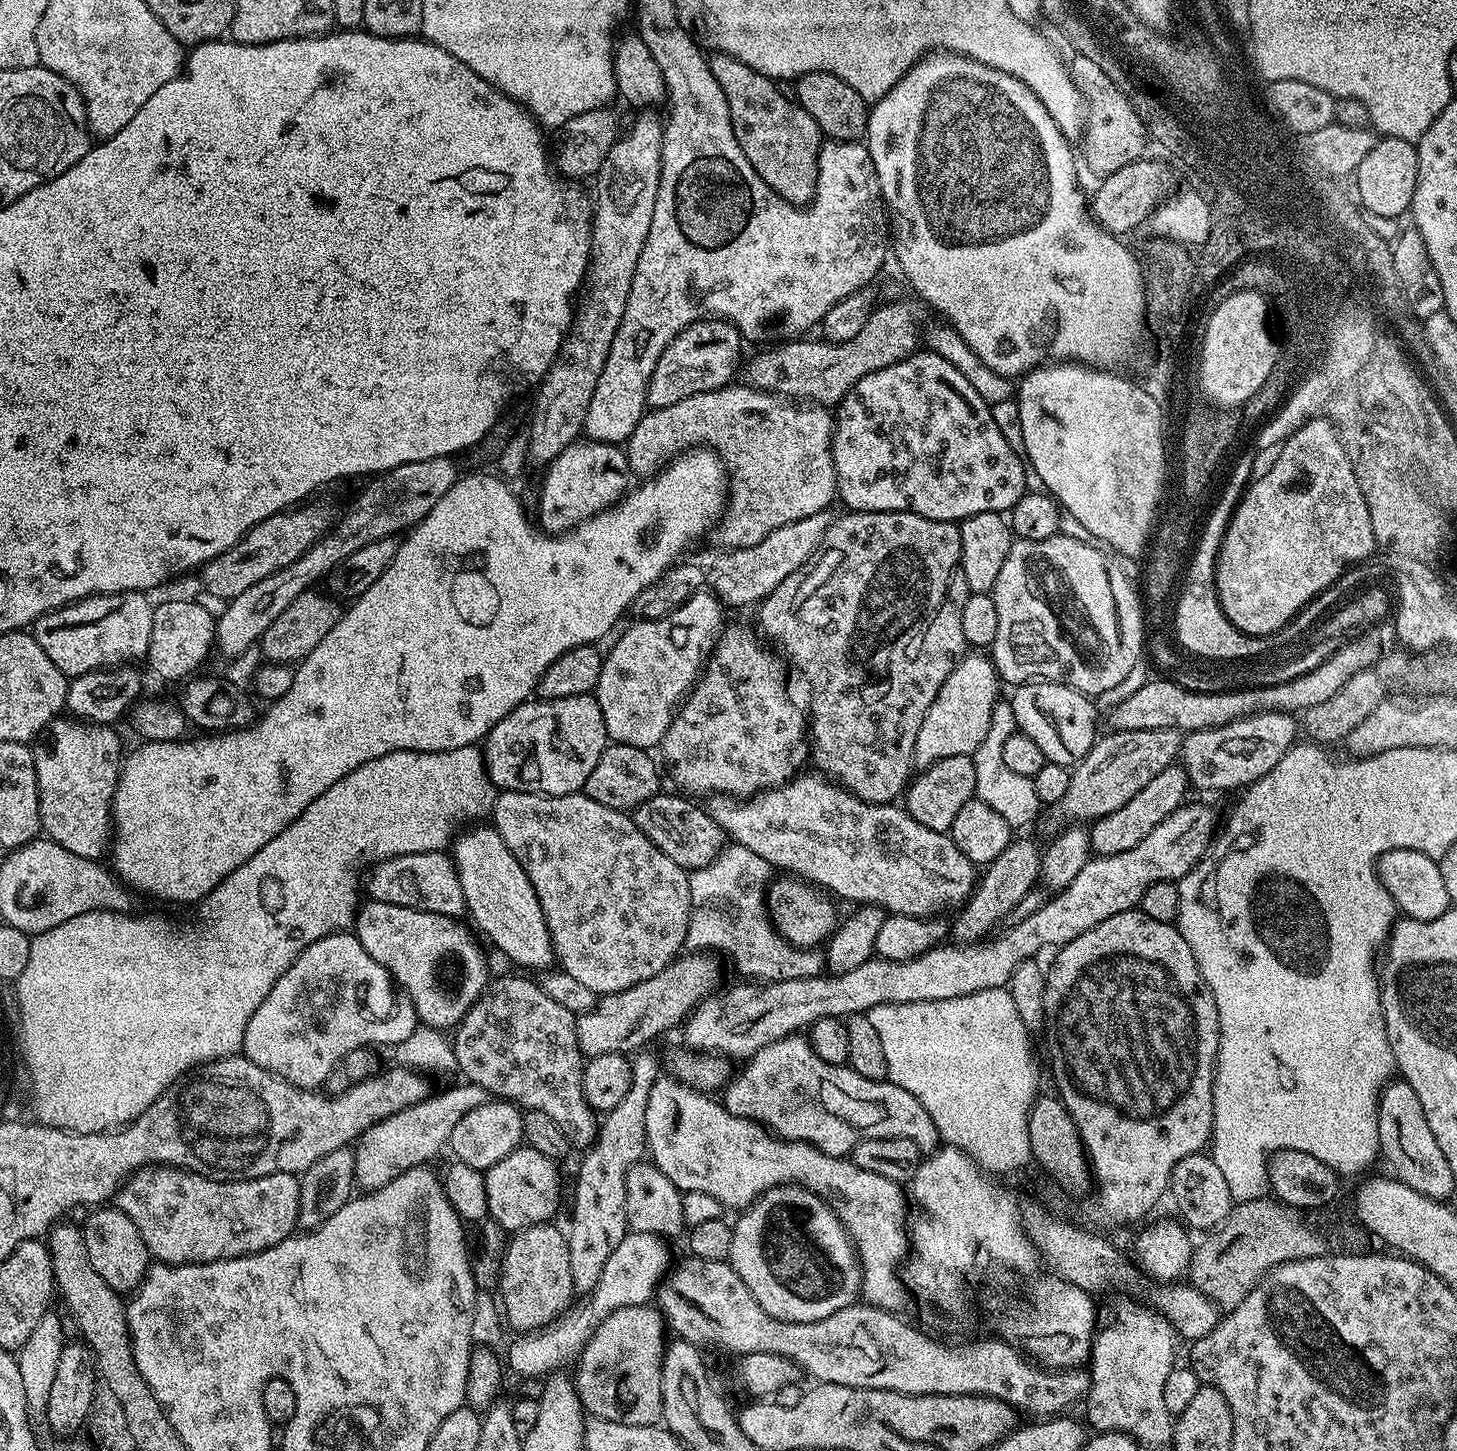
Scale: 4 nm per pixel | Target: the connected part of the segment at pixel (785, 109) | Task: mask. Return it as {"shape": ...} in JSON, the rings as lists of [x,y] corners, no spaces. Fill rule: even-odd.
{"shape":[[[711,53],[707,61],[712,75],[722,87],[727,105],[730,106],[731,125],[734,127],[734,134],[742,147],[743,154],[754,166],[759,177],[781,198],[791,204],[806,206],[816,192],[817,162],[820,159],[820,147],[824,143],[823,132],[814,118],[811,118],[806,110],[802,110],[800,104],[789,95],[786,97],[775,81],[751,70],[745,63],[720,53]]]}

